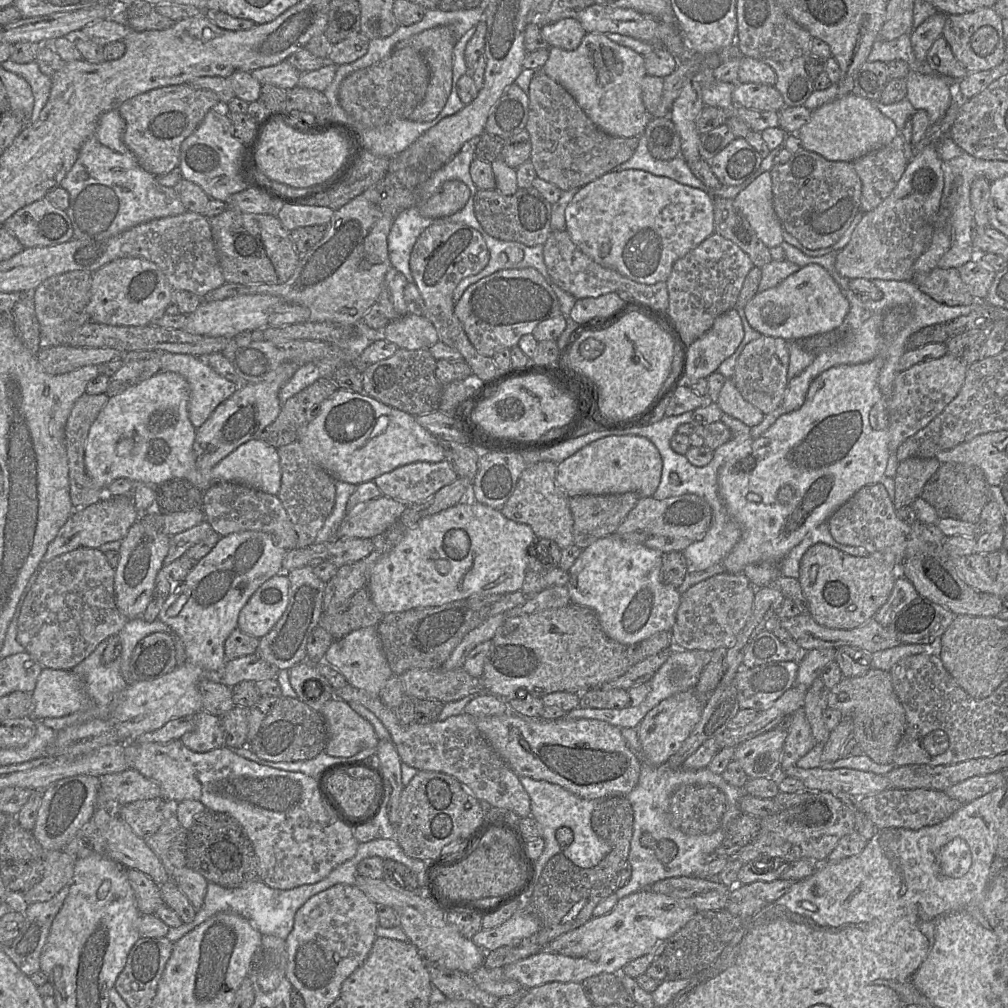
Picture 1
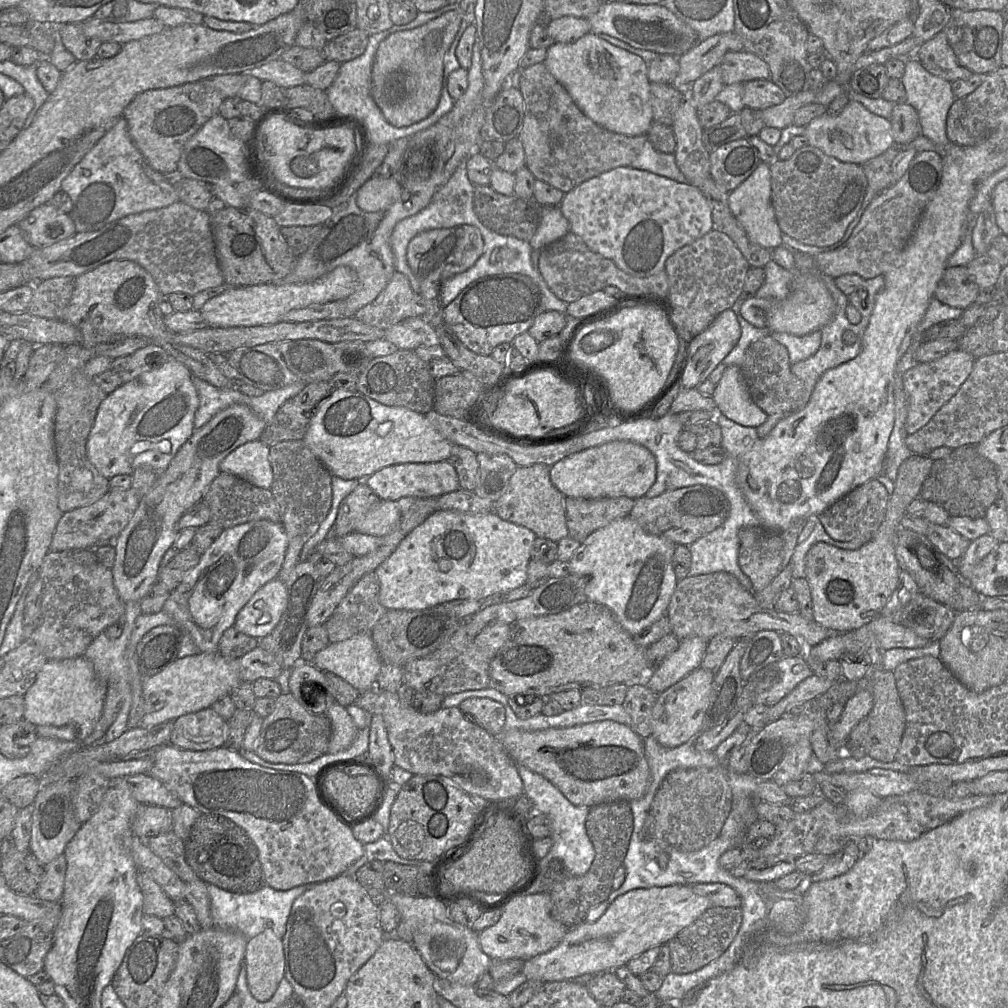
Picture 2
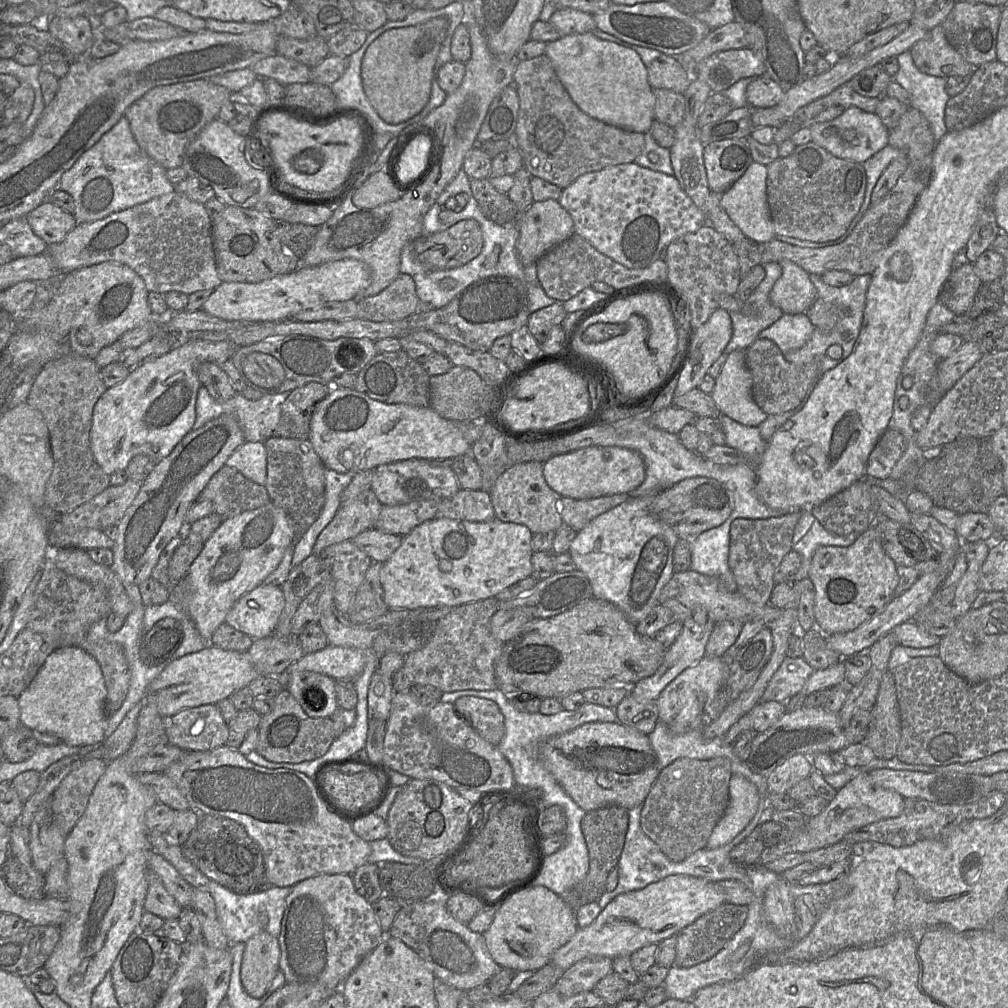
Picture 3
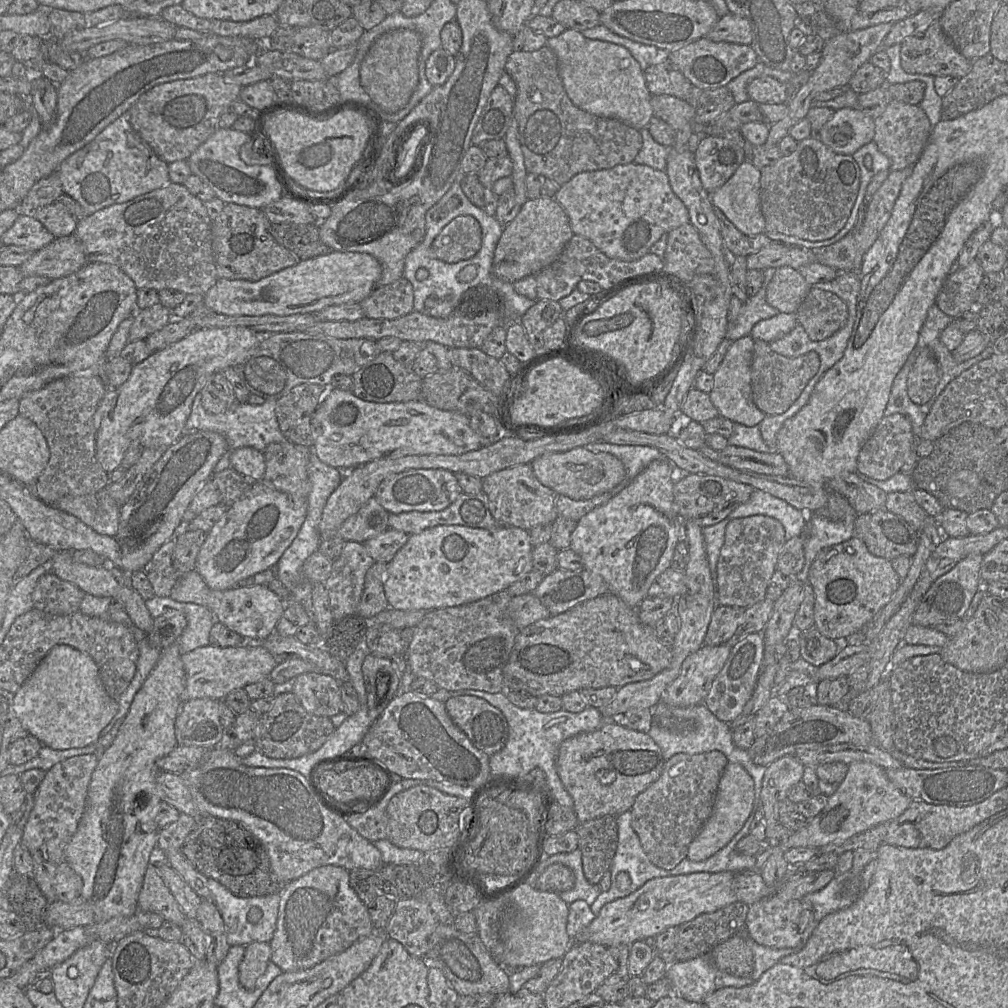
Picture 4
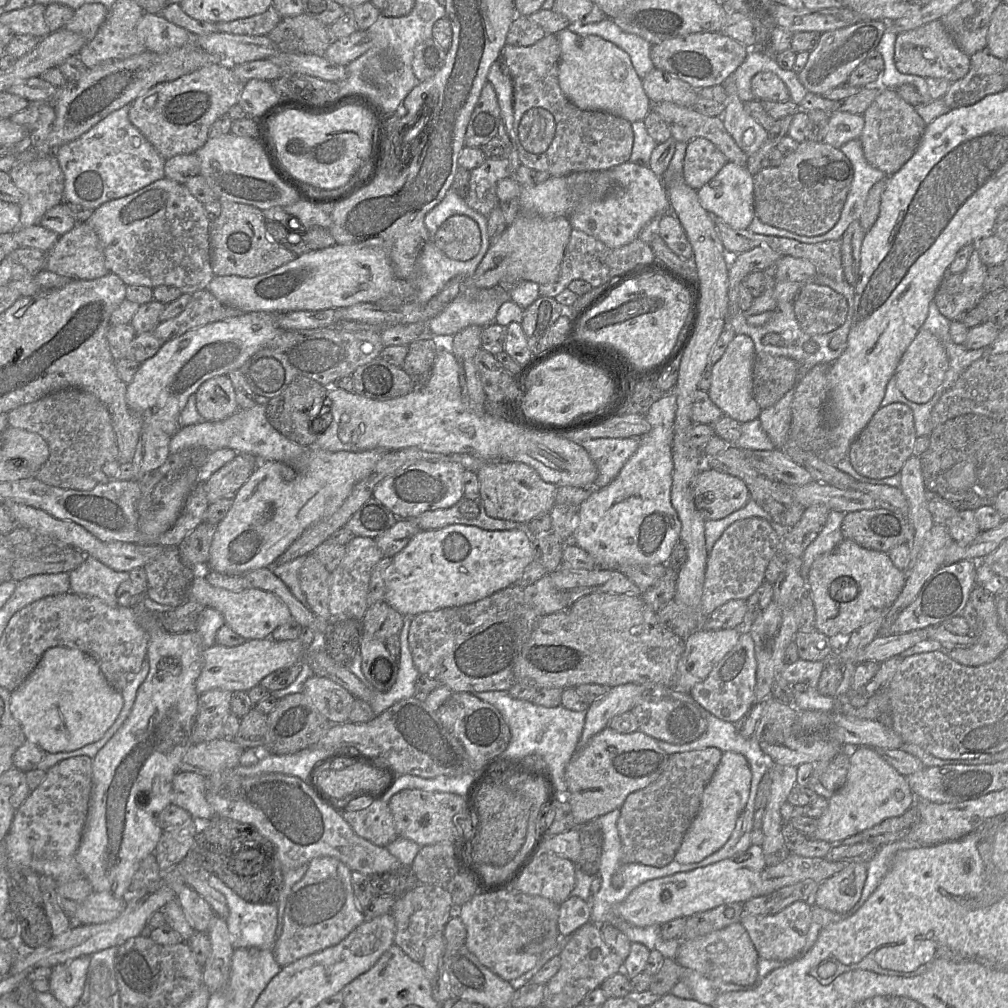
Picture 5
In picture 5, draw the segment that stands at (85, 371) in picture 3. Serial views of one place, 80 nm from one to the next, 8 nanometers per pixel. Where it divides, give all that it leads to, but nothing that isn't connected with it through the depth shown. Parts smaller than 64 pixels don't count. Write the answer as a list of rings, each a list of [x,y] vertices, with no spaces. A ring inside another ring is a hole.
[[[74,388],[62,389],[18,406],[6,415],[8,426],[35,432],[48,444],[49,456],[34,478],[51,486],[76,490],[90,490],[109,480],[102,467],[107,462],[118,461],[119,451],[107,407],[95,395]]]

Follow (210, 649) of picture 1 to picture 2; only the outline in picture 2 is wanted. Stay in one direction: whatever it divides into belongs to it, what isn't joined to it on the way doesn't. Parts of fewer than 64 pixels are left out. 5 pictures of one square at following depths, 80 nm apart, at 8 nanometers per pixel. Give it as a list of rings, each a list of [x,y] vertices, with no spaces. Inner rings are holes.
[[[257,520],[224,529],[201,555],[197,565],[170,593],[162,610],[189,631],[200,652],[218,652],[219,640],[225,630],[233,627],[238,612],[258,589],[278,576],[284,562],[287,546],[288,537],[282,523]]]

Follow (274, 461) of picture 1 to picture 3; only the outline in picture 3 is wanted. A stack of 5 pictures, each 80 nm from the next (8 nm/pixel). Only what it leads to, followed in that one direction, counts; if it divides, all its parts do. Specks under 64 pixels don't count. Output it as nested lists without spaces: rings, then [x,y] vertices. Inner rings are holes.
[[[245,442],[227,459],[226,466],[243,474],[259,485],[265,485],[267,478],[267,457],[264,442]]]

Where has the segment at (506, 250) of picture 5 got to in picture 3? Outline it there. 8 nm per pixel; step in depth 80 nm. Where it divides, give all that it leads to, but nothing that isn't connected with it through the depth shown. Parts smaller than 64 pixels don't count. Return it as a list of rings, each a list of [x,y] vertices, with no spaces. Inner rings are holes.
[[[553,199],[533,202],[520,215],[517,228],[517,257],[524,268],[574,234],[571,216]]]

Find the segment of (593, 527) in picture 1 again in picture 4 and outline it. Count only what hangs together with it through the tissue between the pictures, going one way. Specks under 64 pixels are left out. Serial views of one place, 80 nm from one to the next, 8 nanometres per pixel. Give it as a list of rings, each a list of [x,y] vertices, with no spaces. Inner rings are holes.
[[[624,480],[613,489],[585,500],[574,500],[564,495],[557,495],[556,508],[558,516],[578,522],[591,510],[606,504],[612,497],[618,494],[630,480]]]

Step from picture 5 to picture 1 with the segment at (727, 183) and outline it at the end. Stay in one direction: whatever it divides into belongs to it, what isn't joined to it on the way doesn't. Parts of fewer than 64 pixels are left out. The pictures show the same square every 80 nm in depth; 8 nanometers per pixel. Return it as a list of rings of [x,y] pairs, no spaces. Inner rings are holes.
[[[770,172],[760,174],[733,201],[735,207],[769,249],[784,242],[783,227],[773,205]]]

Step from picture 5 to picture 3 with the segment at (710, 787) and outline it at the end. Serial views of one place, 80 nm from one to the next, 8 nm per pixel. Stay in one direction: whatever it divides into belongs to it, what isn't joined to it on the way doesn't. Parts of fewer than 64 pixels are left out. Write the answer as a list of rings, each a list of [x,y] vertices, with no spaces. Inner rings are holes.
[[[732,774],[729,803],[713,829],[705,848],[715,849],[732,841],[750,822],[759,804],[756,786],[740,774]]]

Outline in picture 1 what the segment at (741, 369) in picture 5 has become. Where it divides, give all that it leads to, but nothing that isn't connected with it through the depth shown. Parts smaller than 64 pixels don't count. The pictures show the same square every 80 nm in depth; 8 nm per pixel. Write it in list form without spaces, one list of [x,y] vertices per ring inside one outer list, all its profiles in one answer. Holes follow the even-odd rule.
[[[732,378],[725,380],[716,403],[724,414],[738,419],[750,428],[760,424],[765,416],[758,408],[743,398]]]

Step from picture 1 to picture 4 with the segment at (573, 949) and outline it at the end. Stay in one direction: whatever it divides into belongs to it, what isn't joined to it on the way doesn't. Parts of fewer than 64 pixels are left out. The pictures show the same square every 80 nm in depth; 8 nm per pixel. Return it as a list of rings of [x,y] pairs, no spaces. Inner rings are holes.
[[[728,871],[696,872],[651,879],[632,894],[604,905],[595,919],[572,939],[573,943],[630,946],[637,941],[655,938],[670,926],[680,926],[701,914],[715,912],[736,902],[732,888],[734,876]]]

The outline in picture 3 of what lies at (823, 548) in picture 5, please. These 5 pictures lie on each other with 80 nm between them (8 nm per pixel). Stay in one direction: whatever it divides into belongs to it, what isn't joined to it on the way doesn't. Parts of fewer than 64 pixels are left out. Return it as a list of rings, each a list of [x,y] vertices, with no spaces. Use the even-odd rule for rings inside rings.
[[[816,518],[809,531],[793,546],[793,549],[801,556],[801,566],[794,575],[794,579],[800,581],[809,577],[813,555],[820,546],[846,547],[852,545],[857,537],[858,534],[855,533],[846,536],[834,534]]]

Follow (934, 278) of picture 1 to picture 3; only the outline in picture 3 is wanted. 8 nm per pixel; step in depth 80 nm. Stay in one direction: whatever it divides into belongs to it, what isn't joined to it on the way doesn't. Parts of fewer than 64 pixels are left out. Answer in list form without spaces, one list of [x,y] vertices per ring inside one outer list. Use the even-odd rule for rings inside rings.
[[[972,263],[953,268],[939,294],[938,301],[955,315],[963,315],[971,307],[981,284],[982,281],[976,275]]]

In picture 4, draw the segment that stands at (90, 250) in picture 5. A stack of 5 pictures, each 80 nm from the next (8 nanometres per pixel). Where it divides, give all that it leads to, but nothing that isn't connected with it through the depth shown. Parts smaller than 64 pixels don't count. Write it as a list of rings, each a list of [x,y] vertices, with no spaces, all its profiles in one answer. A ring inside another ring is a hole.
[[[75,234],[55,238],[24,262],[20,271],[26,276],[42,276],[50,280],[71,275],[87,264],[85,250]]]

